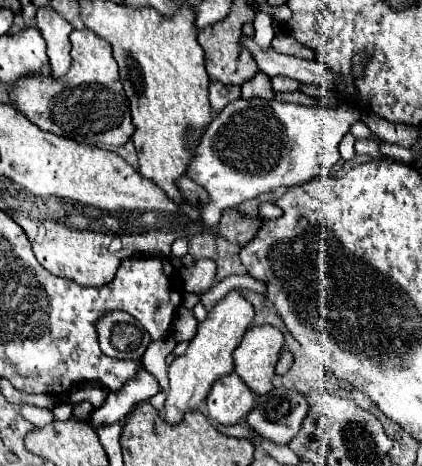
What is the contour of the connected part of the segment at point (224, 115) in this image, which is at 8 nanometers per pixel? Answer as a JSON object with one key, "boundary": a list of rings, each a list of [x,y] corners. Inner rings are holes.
{"boundary":[[[261,97],[253,99],[235,99],[225,109],[213,115],[211,123],[201,131],[201,135],[193,141],[185,137],[191,147],[191,163],[187,167],[187,175],[201,185],[209,193],[209,203],[203,207],[203,221],[213,227],[221,215],[221,211],[229,205],[239,205],[247,199],[253,199],[261,193],[269,193],[277,187],[293,187],[305,181],[311,181],[319,175],[327,175],[331,167],[339,161],[339,141],[349,131],[349,127],[359,121],[357,107],[343,103],[337,109],[331,107],[315,107],[315,105],[297,105],[297,103],[279,103],[267,101]]]}

